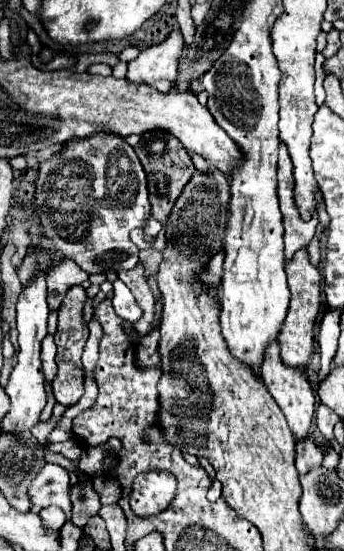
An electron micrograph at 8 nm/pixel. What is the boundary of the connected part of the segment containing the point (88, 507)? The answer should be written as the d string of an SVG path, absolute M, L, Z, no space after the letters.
M77 480L73 486L71 486L71 502L73 502L73 516L71 516L71 522L79 528L83 528L87 524L87 520L91 516L95 516L101 508L101 502L99 502L99 496L97 492L93 490L93 484L91 480L89 482L81 482Z

